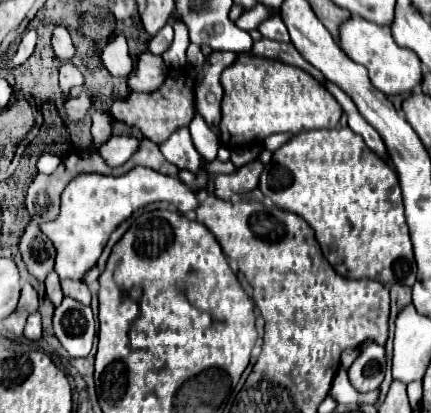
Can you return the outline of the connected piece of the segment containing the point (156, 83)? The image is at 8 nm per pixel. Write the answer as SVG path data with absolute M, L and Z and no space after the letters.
M146 51L138 57L138 67L128 77L127 83L132 91L152 92L152 89L158 89L164 83L166 73L168 73L168 69L166 69L162 57Z

